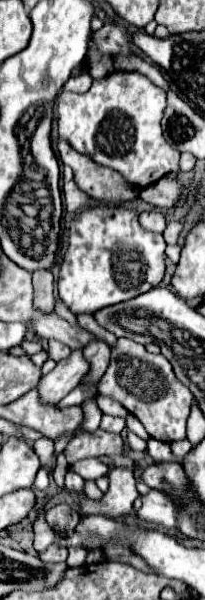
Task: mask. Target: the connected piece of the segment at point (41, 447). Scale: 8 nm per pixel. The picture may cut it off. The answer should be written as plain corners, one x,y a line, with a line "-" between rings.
41,437
41,439
37,439
33,443
33,447
35,447
35,453
39,455
41,463
53,467
53,461
51,461
51,457
53,457
53,441
47,439
47,437

